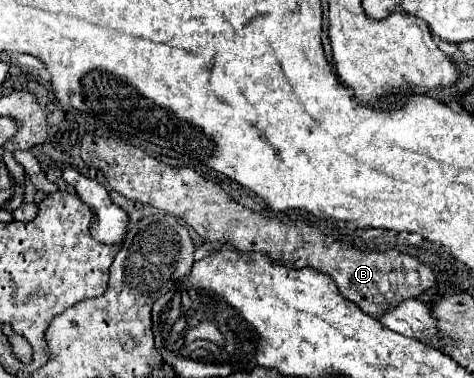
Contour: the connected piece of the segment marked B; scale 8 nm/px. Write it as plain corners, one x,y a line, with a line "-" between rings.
88,134
80,142
80,156
88,166
100,170
106,176
112,190
120,192
128,200
152,204
170,216
182,218
206,240
232,242
232,246
240,252
266,252
268,256
290,264
292,268
310,266
330,276
336,282
340,294
370,316
382,314
382,310
402,302
402,298
416,298
434,284
432,270
408,254
396,250
374,251
371,254
360,252
304,222
282,222
278,218
266,218
234,202
218,184
202,178
196,170
166,166
136,146

